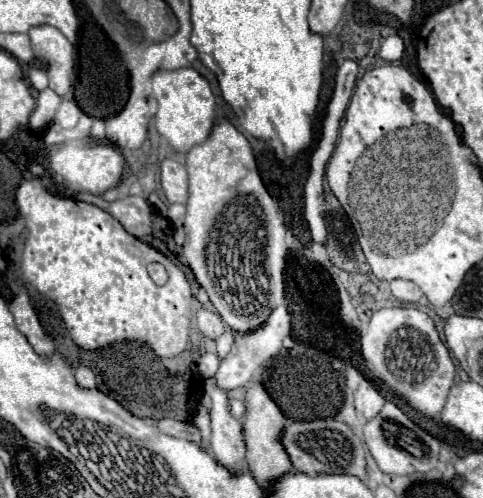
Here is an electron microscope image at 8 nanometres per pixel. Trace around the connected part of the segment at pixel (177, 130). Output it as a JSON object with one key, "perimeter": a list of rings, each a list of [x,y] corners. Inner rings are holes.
{"perimeter":[[[178,68],[178,70],[156,70],[150,78],[152,96],[158,102],[158,112],[154,116],[156,130],[174,146],[178,152],[188,152],[192,146],[202,144],[210,128],[214,126],[214,94],[210,90],[208,80],[196,72],[194,68]]]}

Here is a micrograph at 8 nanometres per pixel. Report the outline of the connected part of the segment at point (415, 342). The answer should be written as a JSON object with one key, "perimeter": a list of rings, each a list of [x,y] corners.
{"perimeter":[[[382,308],[372,314],[368,332],[362,336],[362,358],[366,368],[408,400],[424,416],[436,416],[454,382],[454,362],[442,344],[434,320],[418,308]]]}

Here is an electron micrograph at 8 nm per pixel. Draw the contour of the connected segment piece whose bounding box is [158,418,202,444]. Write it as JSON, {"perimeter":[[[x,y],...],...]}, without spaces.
{"perimeter":[[[164,418],[158,422],[158,428],[162,432],[166,432],[168,436],[176,436],[176,438],[186,438],[192,442],[200,442],[202,434],[198,430],[198,426],[190,424],[190,422],[180,422],[180,420],[172,420],[172,418]]]}

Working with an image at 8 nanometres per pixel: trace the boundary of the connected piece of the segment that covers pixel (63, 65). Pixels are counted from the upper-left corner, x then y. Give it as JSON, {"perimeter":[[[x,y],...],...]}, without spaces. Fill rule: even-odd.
{"perimeter":[[[36,26],[28,32],[34,56],[48,62],[50,88],[60,96],[68,92],[74,78],[74,48],[66,36],[52,26]]]}

